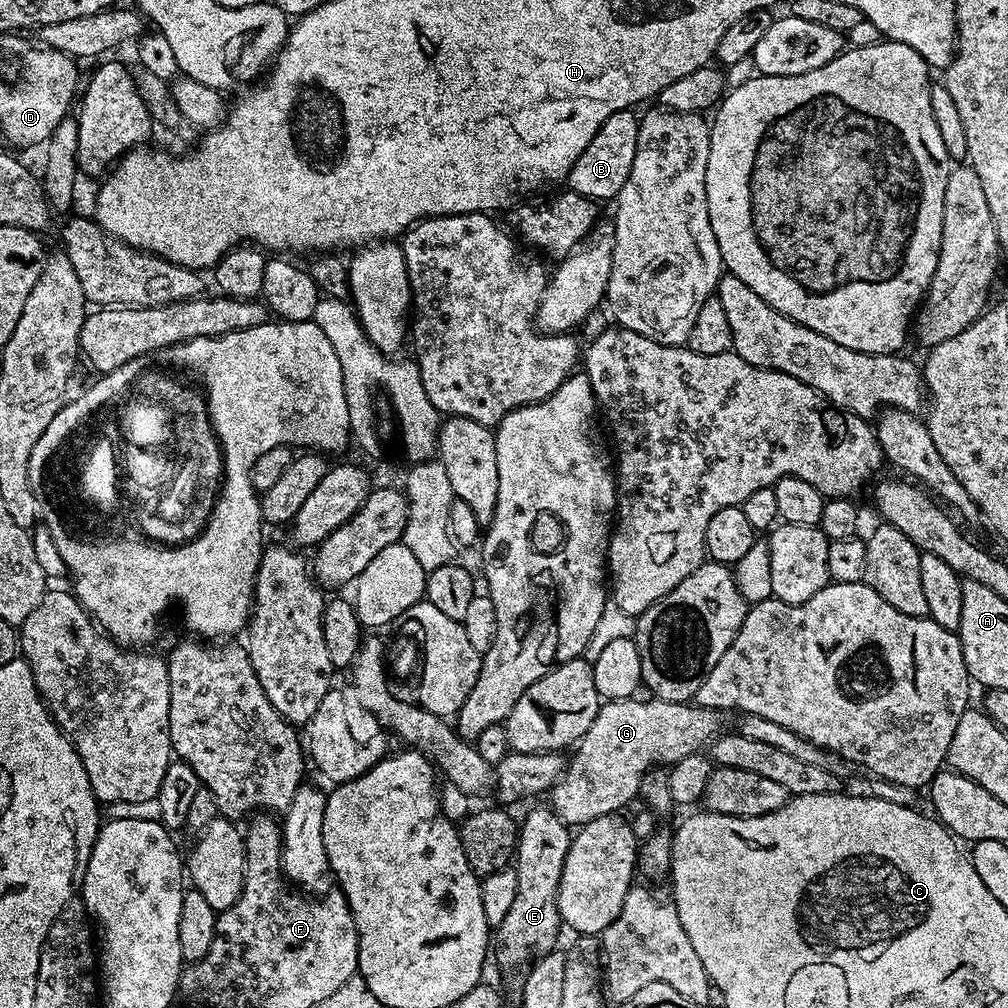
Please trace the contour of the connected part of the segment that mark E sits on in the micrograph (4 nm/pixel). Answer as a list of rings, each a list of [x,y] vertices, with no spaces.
[[[551,806],[530,809],[525,814],[524,820],[522,816],[514,857],[514,867],[518,874],[518,890],[514,894],[514,902],[510,906],[506,918],[502,918],[500,927],[494,932],[497,944],[496,950],[494,948],[494,960],[496,956],[498,967],[505,968],[508,972],[516,972],[519,968],[527,969],[534,960],[532,952],[543,954],[551,952],[557,947],[556,939],[560,936],[560,928],[562,929],[558,910],[558,886],[564,881],[562,866],[566,866],[566,854],[572,849],[572,838],[573,833],[570,831],[569,825],[564,823],[564,819]]]

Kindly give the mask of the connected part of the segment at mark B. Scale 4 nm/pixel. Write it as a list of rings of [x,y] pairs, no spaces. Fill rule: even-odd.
[[[627,108],[618,114],[610,114],[610,118],[606,118],[606,122],[598,126],[594,138],[590,138],[586,150],[578,154],[574,166],[566,177],[567,187],[593,202],[615,201],[622,186],[626,186],[626,178],[630,178],[630,170],[634,166],[634,154],[638,150],[639,129],[640,116],[633,109]]]

